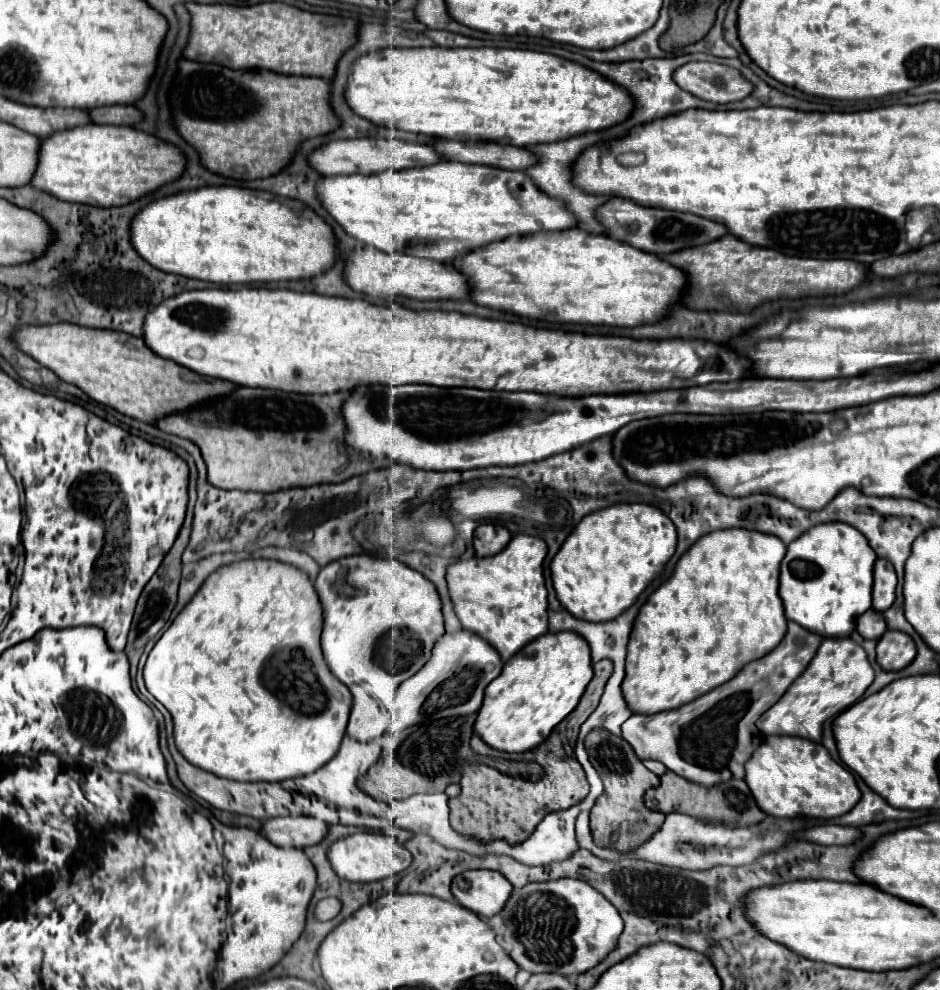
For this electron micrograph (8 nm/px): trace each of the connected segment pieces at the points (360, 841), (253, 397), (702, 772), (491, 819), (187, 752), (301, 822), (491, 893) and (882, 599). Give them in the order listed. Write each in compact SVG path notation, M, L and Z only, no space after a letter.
M354 833L354 835L342 837L328 847L326 857L340 879L356 881L356 883L368 883L368 881L380 881L380 879L392 877L404 871L412 861L412 855L408 853L408 849L404 849L394 837L388 837L384 833Z
M234 387L232 393L214 397L214 405L212 399L208 399L188 411L164 415L154 423L154 427L198 445L208 469L208 483L218 489L272 493L288 487L340 483L342 479L350 479L352 475L360 475L370 469L370 463L358 451L352 451L344 441L344 419L340 415L342 399L344 393L300 395L272 389Z
M790 621L788 633L768 655L744 665L736 677L678 709L654 715L632 715L622 725L622 737L642 761L660 761L688 781L710 787L728 779L744 779L744 763L762 743L762 733L756 729L758 717L804 671L820 643L820 635Z
M610 659L594 663L594 677L588 683L576 711L572 711L572 715L568 715L568 719L564 719L564 723L560 723L560 727L556 727L556 731L552 731L552 735L542 745L538 745L528 753L522 753L522 759L536 761L542 765L544 777L540 777L538 781L506 777L504 773L488 765L478 765L478 763L466 765L460 781L462 793L450 799L452 827L460 833L466 833L484 841L504 839L508 843L518 843L518 841L524 841L548 813L558 809L568 809L580 803L588 795L590 785L586 781L582 765L576 761L574 745L576 745L580 725L598 707L602 689L610 675L612 675Z
M246 559L220 567L208 577L208 583L192 597L192 601L180 611L172 625L156 641L154 649L148 655L144 667L144 681L148 691L170 711L174 719L174 741L176 749L192 765L232 781L284 781L292 777L304 777L328 763L340 749L340 743L346 735L346 723L350 715L352 695L346 685L342 685L328 669L322 649L320 649L320 631L322 631L322 607L308 575L292 565L270 561L270 559Z
M304 815L274 817L262 823L264 837L276 847L302 849L312 843L320 843L326 831L328 831L328 825L324 821L314 817L304 817Z
M488 869L466 871L452 881L452 895L456 901L486 919L500 913L500 907L504 907L510 893L512 885L508 879Z
M876 559L874 565L874 589L872 589L872 607L876 611L886 611L894 603L894 593L896 593L896 571L888 559Z

